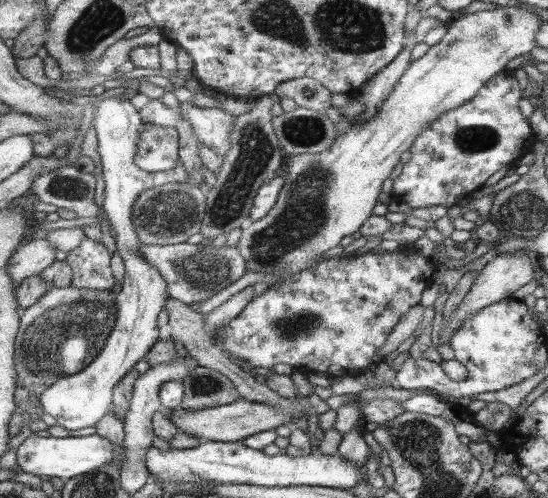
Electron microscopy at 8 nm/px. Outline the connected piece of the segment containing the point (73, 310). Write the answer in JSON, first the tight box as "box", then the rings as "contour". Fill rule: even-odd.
{"box":[16,284,118,433],"contour":[[[71,284],[68,287],[50,290],[37,304],[22,312],[21,333],[18,335],[16,346],[16,364],[19,372],[17,404],[24,412],[30,414],[27,419],[32,432],[46,433],[49,428],[40,418],[45,414],[44,408],[40,404],[40,395],[59,378],[81,373],[101,353],[102,346],[105,346],[110,332],[117,324],[118,306],[114,298],[115,294],[108,289],[94,290]],[[30,394],[36,396],[36,402],[30,400]]]}

